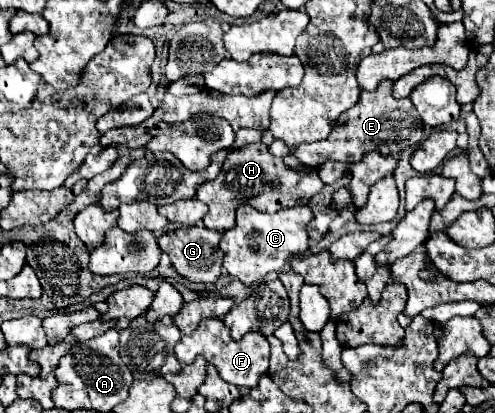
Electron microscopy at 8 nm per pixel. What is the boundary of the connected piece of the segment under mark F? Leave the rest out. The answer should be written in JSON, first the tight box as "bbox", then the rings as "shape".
{"bbox":[176,317,270,387],"shape":[[[210,317],[202,319],[196,331],[192,335],[184,335],[176,345],[176,357],[182,365],[192,363],[196,355],[202,355],[210,365],[214,365],[224,381],[238,387],[252,387],[256,385],[256,381],[260,381],[260,375],[268,371],[270,345],[262,333],[246,333],[240,341],[234,341],[224,321]]]}

